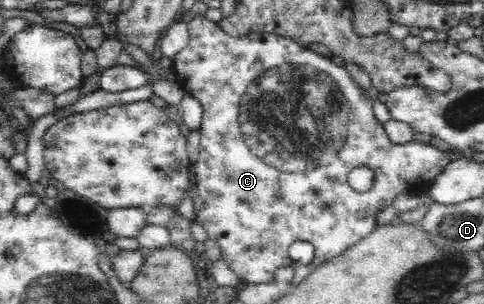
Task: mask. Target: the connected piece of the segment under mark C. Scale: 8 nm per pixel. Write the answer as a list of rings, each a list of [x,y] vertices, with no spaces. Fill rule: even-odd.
[[[190,21],[187,24],[189,42],[183,50],[180,50],[180,53],[173,57],[172,73],[184,93],[198,99],[202,106],[202,119],[198,130],[201,136],[200,154],[197,161],[191,164],[191,172],[198,197],[204,202],[204,209],[198,212],[195,217],[197,223],[202,225],[208,233],[208,237],[216,241],[221,247],[222,260],[230,266],[230,269],[245,285],[277,283],[275,271],[283,266],[288,266],[295,270],[294,278],[289,287],[297,286],[317,268],[333,260],[345,249],[352,247],[369,233],[372,233],[372,230],[378,226],[376,215],[393,206],[394,199],[398,195],[414,195],[423,191],[428,193],[435,177],[440,175],[454,159],[452,152],[442,152],[430,144],[414,143],[414,141],[403,145],[392,144],[383,125],[374,117],[372,111],[374,99],[369,97],[366,90],[358,85],[346,67],[338,66],[330,58],[324,57],[308,47],[305,48],[288,37],[280,37],[275,33],[251,33],[244,37],[235,38],[224,33],[218,22],[192,23]],[[361,167],[368,168],[374,174],[372,188],[364,193],[356,191],[348,184],[350,172]],[[295,241],[307,241],[314,246],[314,260],[309,265],[298,265],[288,255],[288,249]]]

